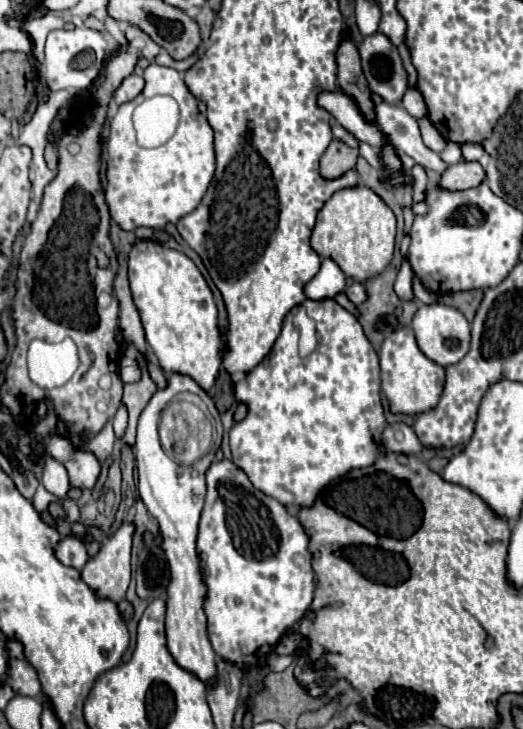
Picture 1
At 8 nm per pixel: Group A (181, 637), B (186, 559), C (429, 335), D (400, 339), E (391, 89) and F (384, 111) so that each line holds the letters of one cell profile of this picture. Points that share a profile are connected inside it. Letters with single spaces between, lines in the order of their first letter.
A B
C
D
E
F

